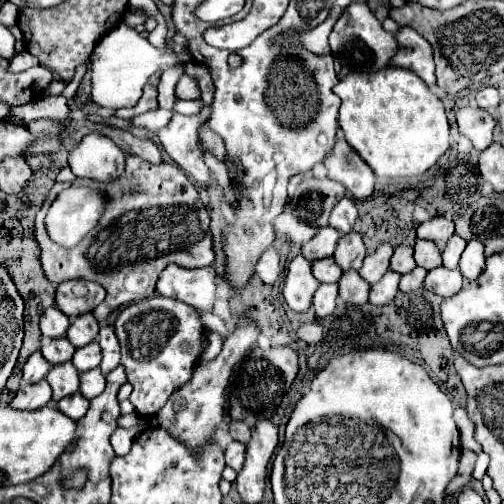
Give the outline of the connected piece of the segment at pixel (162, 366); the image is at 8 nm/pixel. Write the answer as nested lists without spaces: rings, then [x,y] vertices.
[[[162,295],[128,305],[120,311],[114,327],[122,345],[122,365],[134,387],[130,401],[138,415],[152,417],[168,397],[192,377],[192,369],[200,357],[204,327],[194,307]]]

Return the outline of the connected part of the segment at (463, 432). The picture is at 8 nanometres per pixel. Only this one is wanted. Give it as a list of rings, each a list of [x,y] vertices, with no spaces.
[[[458,407],[454,411],[454,421],[458,425],[458,431],[460,431],[460,445],[462,449],[470,449],[474,453],[480,453],[480,445],[474,441],[474,427],[470,423],[470,419],[466,417],[466,409],[464,407]]]

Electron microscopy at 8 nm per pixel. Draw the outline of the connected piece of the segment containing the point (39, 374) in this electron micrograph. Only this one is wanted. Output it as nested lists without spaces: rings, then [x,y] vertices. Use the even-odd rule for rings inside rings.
[[[36,351],[36,353],[32,353],[30,357],[28,357],[28,361],[26,361],[26,365],[24,365],[24,375],[22,375],[22,379],[26,381],[26,383],[38,383],[38,381],[42,381],[44,377],[46,377],[46,373],[50,371],[50,363],[44,359],[44,355],[40,353],[40,351]]]

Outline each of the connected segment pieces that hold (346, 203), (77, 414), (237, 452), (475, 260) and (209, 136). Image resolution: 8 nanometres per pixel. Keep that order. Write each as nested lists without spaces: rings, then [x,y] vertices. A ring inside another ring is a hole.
[[[342,199],[340,203],[336,203],[336,207],[332,209],[330,215],[330,227],[338,229],[342,235],[350,233],[354,229],[354,223],[358,219],[358,209],[350,199]]]
[[[74,393],[74,395],[64,397],[64,399],[58,401],[58,409],[64,415],[68,415],[72,421],[82,419],[86,415],[86,411],[88,411],[88,405],[90,405],[90,401],[86,397],[82,397],[80,393]]]
[[[232,441],[226,447],[226,465],[232,467],[234,471],[240,471],[242,469],[242,463],[244,463],[244,451],[246,451],[246,447],[242,443]]]
[[[476,239],[468,241],[462,257],[460,257],[460,271],[462,275],[472,281],[484,271],[484,245]]]
[[[206,125],[200,127],[200,141],[202,141],[202,147],[204,147],[208,153],[212,153],[216,159],[224,161],[224,157],[226,157],[226,153],[224,153],[224,143],[222,143],[222,139],[220,139],[216,133],[212,133]]]

